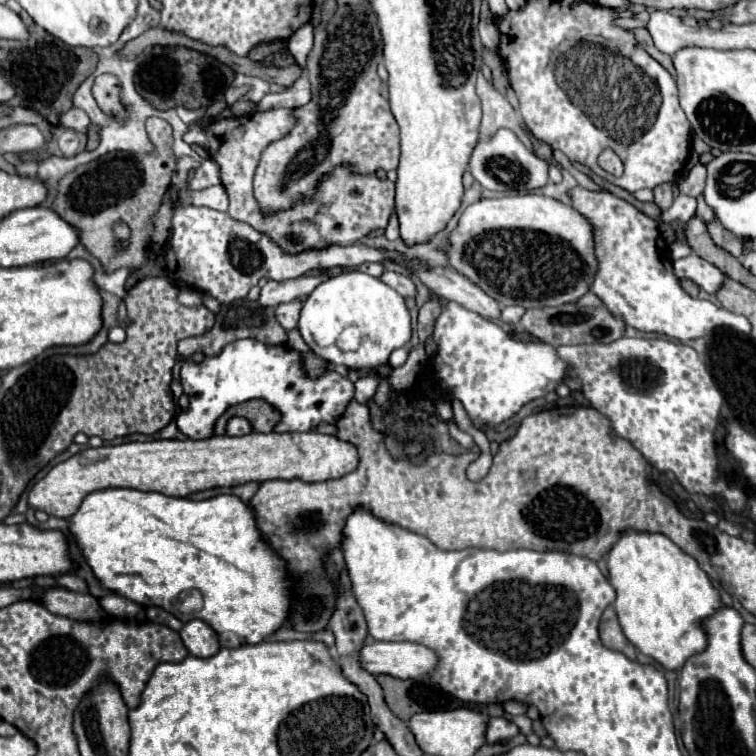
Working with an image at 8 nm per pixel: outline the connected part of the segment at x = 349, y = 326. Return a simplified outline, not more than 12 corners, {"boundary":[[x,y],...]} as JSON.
{"boundary":[[361,271],[317,285],[299,331],[347,369],[411,339],[405,299]]}

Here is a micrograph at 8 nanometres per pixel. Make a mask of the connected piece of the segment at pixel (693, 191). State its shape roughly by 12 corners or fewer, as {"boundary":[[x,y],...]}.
{"boundary":[[703,163],[687,173],[679,183],[681,193],[697,197],[707,181]]}

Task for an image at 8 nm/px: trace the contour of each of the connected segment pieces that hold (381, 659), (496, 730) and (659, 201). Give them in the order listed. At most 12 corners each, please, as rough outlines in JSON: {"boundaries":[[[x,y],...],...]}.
{"boundaries":[[[373,641],[359,651],[371,675],[417,679],[437,657],[415,643]],[[505,717],[487,723],[485,741],[497,743],[515,737],[519,729]],[[669,183],[655,187],[655,205],[669,209],[673,193]]]}

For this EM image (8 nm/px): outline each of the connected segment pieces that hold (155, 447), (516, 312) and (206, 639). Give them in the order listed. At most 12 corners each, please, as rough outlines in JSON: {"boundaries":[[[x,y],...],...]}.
{"boundaries":[[[247,433],[103,445],[27,497],[69,519],[109,487],[169,497],[251,481],[339,479],[333,435]],[[503,307],[501,321],[517,323],[523,307]],[[201,619],[179,631],[195,657],[219,651],[217,633]]]}

